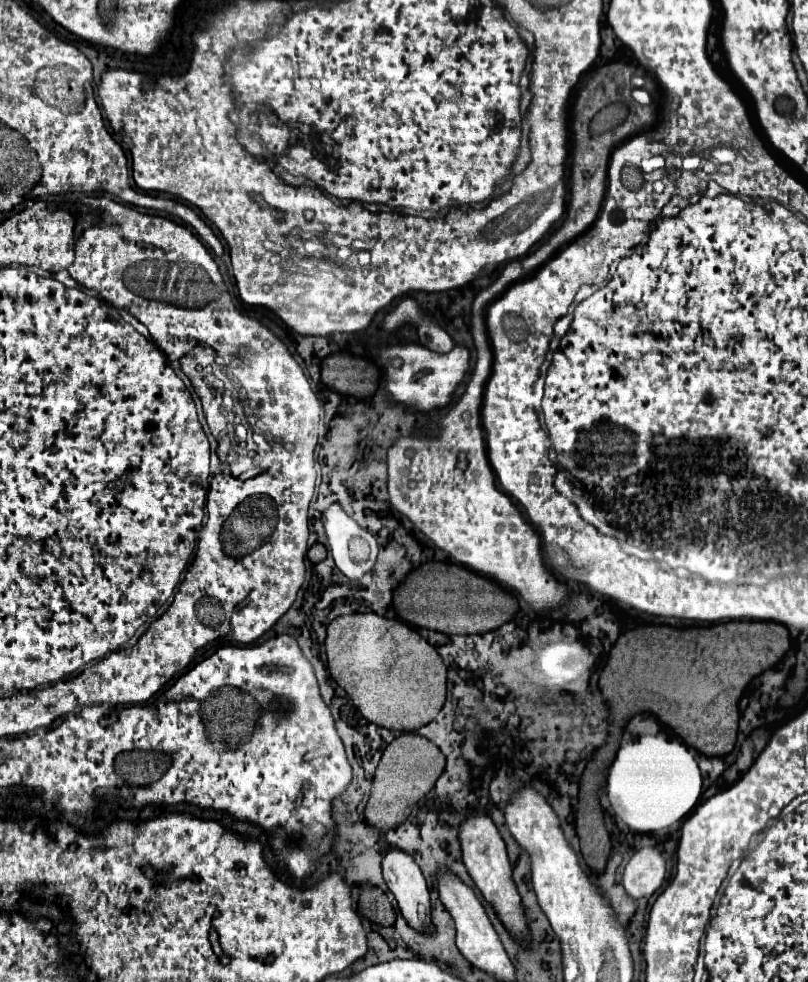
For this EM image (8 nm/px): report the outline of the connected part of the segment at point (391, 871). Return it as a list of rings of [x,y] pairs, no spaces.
[[[390,849],[382,859],[382,873],[388,889],[398,899],[400,911],[406,921],[412,927],[422,925],[418,911],[430,911],[430,893],[426,879],[414,859],[402,849]]]

